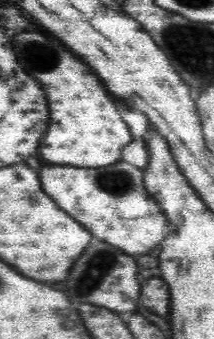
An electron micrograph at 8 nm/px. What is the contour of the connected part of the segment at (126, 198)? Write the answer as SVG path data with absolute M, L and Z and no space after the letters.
M115 162L103 168L47 166L39 172L39 178L43 192L49 194L59 208L73 216L93 236L121 248L129 256L147 254L169 236L167 218L143 188L143 170L138 166L127 162Z

